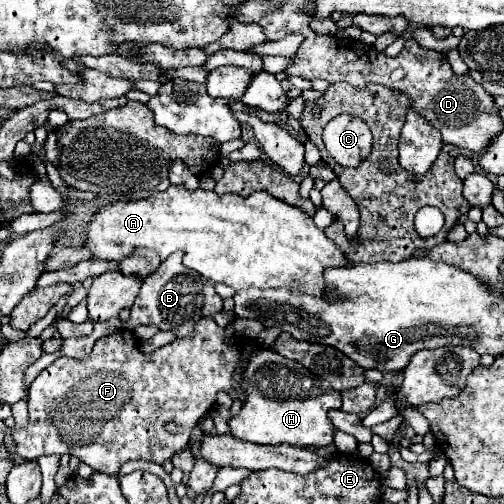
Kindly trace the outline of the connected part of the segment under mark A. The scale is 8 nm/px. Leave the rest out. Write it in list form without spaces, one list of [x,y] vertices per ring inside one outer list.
[[[170,186],[166,192],[154,192],[144,200],[116,202],[100,208],[90,222],[84,248],[88,248],[94,258],[114,262],[120,262],[136,248],[156,250],[162,260],[172,252],[182,250],[186,268],[192,268],[204,278],[222,282],[234,290],[246,290],[250,286],[260,290],[290,288],[292,294],[312,294],[324,300],[336,298],[336,290],[324,280],[324,270],[330,266],[348,266],[344,252],[340,252],[340,248],[324,234],[322,228],[314,224],[308,214],[300,212],[300,208],[284,204],[282,200],[276,200],[274,196],[268,196],[268,192],[252,192],[250,196],[218,196],[216,192],[200,188],[188,192],[184,186]]]

